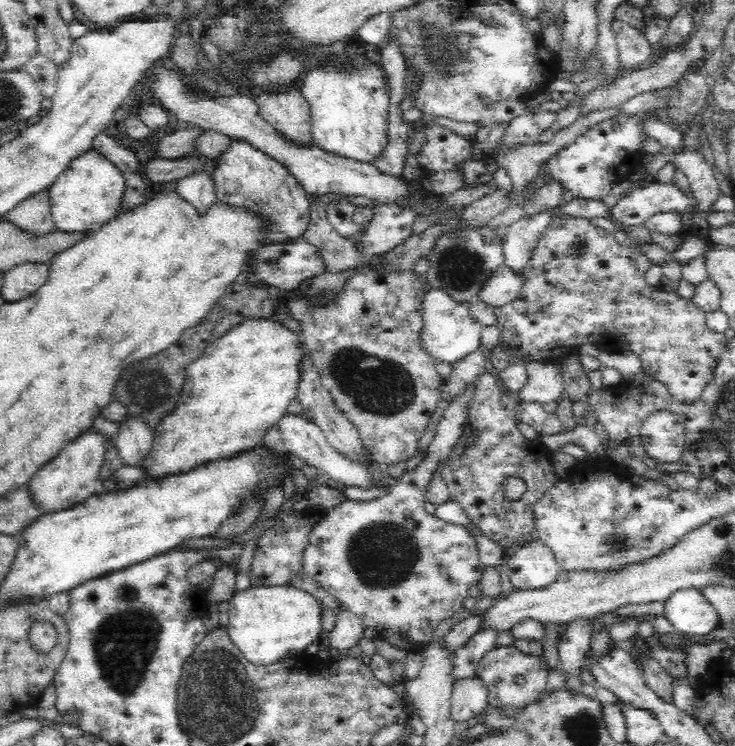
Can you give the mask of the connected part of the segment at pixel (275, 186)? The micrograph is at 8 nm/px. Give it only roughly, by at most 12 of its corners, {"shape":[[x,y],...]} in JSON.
{"shape":[[232,138],[215,193],[270,217],[266,244],[298,238],[311,201],[278,159]]}

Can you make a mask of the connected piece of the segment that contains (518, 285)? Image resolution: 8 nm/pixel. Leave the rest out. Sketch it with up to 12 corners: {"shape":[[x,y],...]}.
{"shape":[[498,265],[477,298],[500,309],[518,298],[521,275]]}

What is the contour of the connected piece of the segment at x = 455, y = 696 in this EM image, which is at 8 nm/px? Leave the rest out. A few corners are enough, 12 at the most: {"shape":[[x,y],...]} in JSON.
{"shape":[[477,678],[453,684],[455,723],[482,715],[487,690]]}

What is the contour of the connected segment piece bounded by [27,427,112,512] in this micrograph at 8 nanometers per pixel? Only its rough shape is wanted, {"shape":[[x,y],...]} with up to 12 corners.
{"shape":[[96,428],[69,442],[30,478],[44,512],[102,491],[110,434]]}

